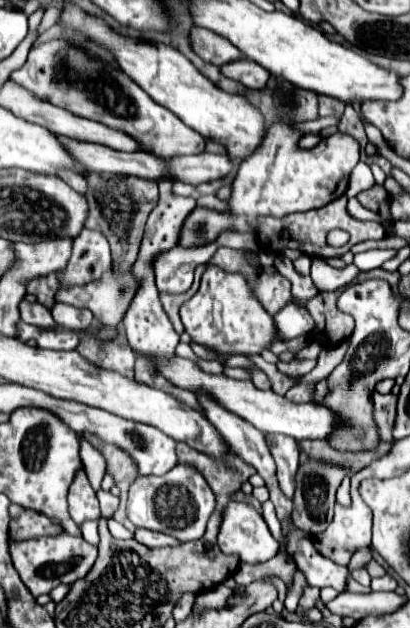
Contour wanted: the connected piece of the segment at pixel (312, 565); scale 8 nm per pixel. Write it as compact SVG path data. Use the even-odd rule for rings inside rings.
M292 527L288 533L288 555L296 565L300 565L300 571L304 571L310 585L332 587L338 593L346 591L346 581L350 575L348 569L328 561L326 557L320 557L320 553L314 551L310 537L296 527Z

